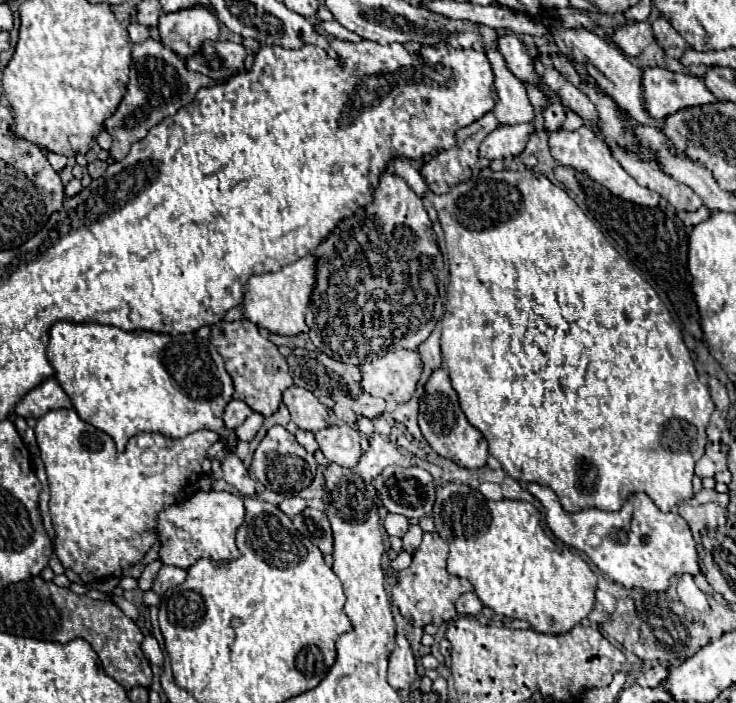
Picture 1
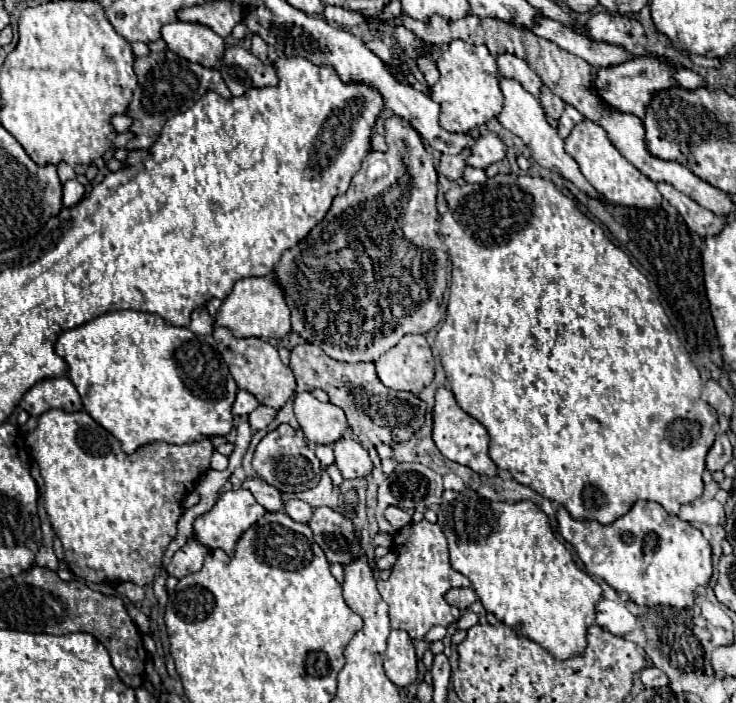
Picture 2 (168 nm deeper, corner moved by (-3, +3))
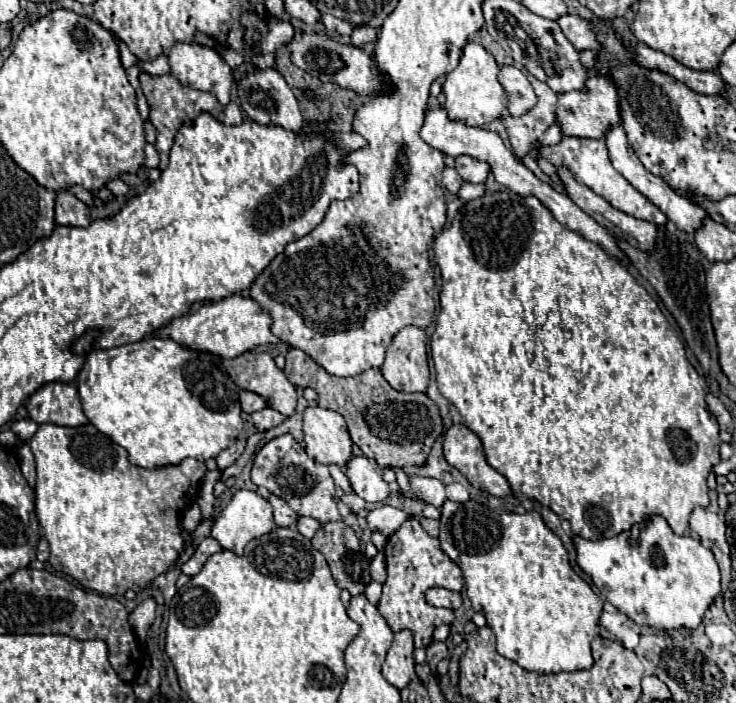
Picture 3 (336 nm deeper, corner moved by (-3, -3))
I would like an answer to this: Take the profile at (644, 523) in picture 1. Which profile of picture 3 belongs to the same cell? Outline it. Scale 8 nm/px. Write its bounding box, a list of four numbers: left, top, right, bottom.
[574,515,720,629]

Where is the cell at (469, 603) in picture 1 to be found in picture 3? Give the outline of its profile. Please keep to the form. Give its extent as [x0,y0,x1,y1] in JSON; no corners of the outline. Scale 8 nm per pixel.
[426,589,462,609]

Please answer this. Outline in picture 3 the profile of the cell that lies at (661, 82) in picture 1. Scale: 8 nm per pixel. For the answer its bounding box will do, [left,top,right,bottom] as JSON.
[556,75,620,139]

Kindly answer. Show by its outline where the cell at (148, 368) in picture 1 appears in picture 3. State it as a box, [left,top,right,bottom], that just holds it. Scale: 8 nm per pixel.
[72,331,244,469]

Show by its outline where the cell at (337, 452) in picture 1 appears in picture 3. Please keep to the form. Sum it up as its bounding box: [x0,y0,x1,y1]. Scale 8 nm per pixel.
[346,457,390,503]

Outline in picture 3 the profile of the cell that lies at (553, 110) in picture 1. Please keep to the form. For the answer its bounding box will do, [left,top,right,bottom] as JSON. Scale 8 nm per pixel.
[500,65,536,117]

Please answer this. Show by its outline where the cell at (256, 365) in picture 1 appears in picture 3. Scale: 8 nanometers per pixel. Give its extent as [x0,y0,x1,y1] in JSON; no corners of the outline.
[224,353,296,415]

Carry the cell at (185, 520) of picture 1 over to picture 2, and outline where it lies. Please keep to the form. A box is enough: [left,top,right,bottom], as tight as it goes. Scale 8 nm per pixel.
[194,489,266,557]

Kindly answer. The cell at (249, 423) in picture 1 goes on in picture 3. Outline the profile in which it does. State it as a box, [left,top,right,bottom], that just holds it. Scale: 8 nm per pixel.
[252,407,286,431]

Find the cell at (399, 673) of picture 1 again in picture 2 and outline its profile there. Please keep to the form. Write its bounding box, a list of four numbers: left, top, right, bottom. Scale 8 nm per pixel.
[384,633,416,687]

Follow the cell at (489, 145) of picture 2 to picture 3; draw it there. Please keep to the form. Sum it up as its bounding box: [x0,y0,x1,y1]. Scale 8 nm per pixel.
[456,155,490,183]

